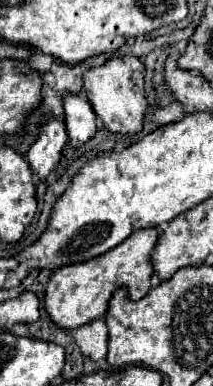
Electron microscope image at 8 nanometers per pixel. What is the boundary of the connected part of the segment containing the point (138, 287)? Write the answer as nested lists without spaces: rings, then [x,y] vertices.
[[[157,229],[135,231],[129,239],[121,243],[121,247],[89,259],[85,263],[61,267],[53,273],[45,289],[45,311],[49,313],[51,321],[61,329],[77,329],[101,319],[107,311],[107,303],[115,289],[127,287],[129,299],[139,301],[149,291],[149,279],[153,275],[153,265],[149,261],[149,253],[157,243]]]

